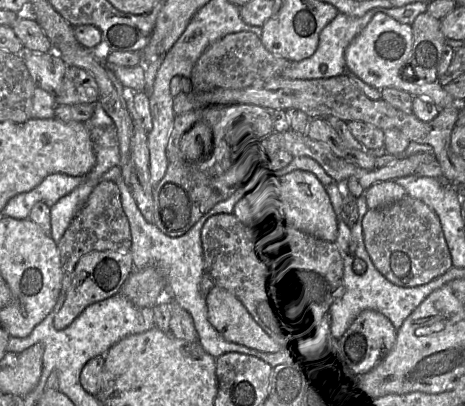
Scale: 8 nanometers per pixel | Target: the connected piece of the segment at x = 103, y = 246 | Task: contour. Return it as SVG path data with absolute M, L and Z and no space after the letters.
M99 181L88 200L73 218L69 227L57 244L64 287L70 287L71 276L76 263L91 251L127 251L131 247L129 221L122 209L120 191L113 181Z

